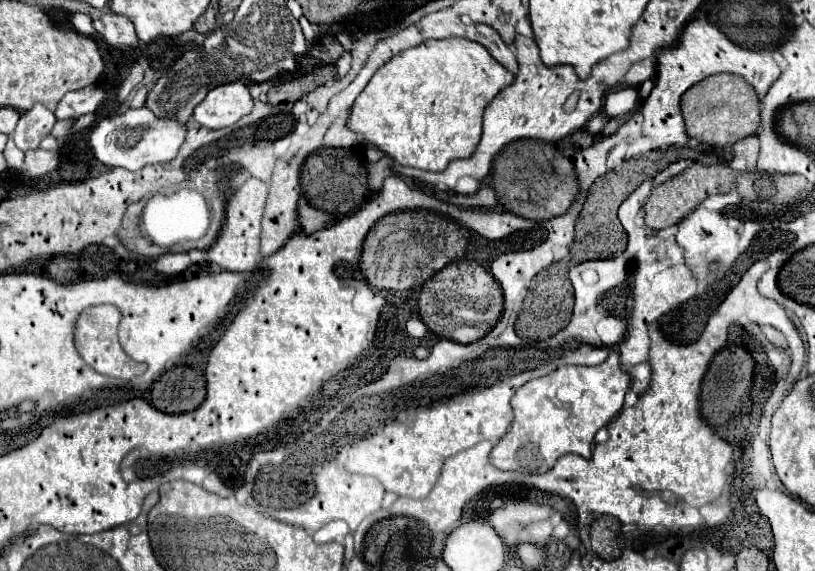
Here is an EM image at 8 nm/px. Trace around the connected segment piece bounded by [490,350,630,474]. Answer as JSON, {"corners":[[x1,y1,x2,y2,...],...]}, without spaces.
{"corners":[[612,350,610,356,598,366,560,366,552,374,544,378,536,378,526,382,512,396,514,422,506,436,492,448,490,462,500,470,518,470,528,474,544,474,554,462,564,454,578,454,582,458,590,458,594,434,606,426,624,406,624,396,630,388,630,374,620,368,620,352]]}

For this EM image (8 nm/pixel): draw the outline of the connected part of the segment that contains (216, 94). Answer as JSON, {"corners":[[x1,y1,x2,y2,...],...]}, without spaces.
{"corners":[[232,82,208,92,208,96,194,108,194,120,204,128,220,130,250,114,252,108,254,102,248,86,242,82]]}

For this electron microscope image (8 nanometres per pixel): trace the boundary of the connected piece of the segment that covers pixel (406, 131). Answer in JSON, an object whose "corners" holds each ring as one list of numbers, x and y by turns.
{"corners":[[464,38,426,40,396,54,372,76,350,110,348,128,360,132,370,144,380,148,402,166,440,172,452,160,468,158,476,150,482,134,482,112,486,104,490,104,490,100,512,80,514,76,502,64,498,64,478,42]]}

